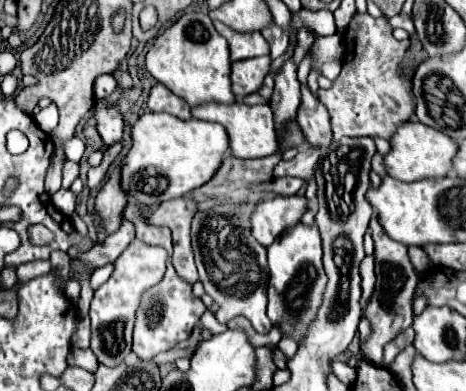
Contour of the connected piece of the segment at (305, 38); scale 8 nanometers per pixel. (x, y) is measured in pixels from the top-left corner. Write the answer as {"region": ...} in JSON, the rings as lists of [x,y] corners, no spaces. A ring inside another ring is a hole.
{"region":[[[300,28],[300,30],[298,30],[298,46],[296,46],[296,50],[294,50],[294,62],[296,62],[296,64],[304,58],[304,54],[308,52],[308,48],[312,46],[312,42],[314,42],[316,38],[318,38],[316,32],[310,30],[310,28]]]}

